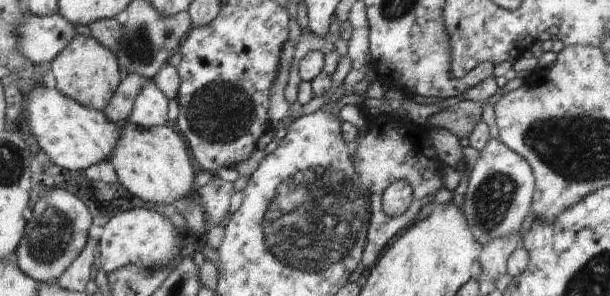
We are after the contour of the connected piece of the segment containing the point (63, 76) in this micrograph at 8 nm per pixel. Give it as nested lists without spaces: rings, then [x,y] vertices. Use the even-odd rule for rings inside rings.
[[[76,34],[69,41],[69,45],[50,64],[51,73],[57,80],[55,87],[65,97],[71,97],[73,101],[98,111],[107,107],[109,99],[113,97],[121,83],[120,67],[115,53],[101,45],[92,36]]]

